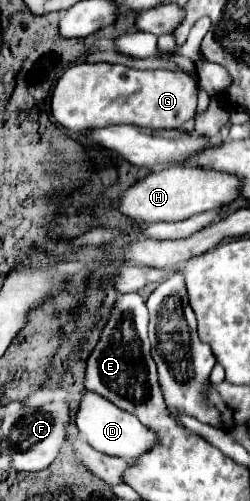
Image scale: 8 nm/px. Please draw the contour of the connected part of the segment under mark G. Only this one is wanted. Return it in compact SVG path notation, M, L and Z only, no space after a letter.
M78 63L60 77L54 89L52 115L62 127L76 133L110 125L176 129L196 115L196 85L182 71L142 71L112 63Z

